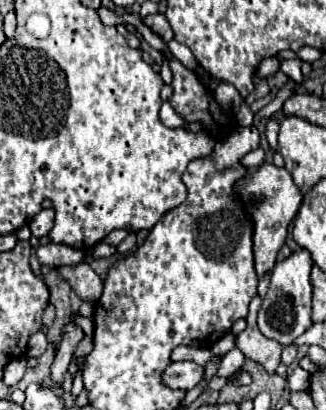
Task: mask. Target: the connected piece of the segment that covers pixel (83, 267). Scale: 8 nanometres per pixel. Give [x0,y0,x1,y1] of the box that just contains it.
[58,262,104,302]

